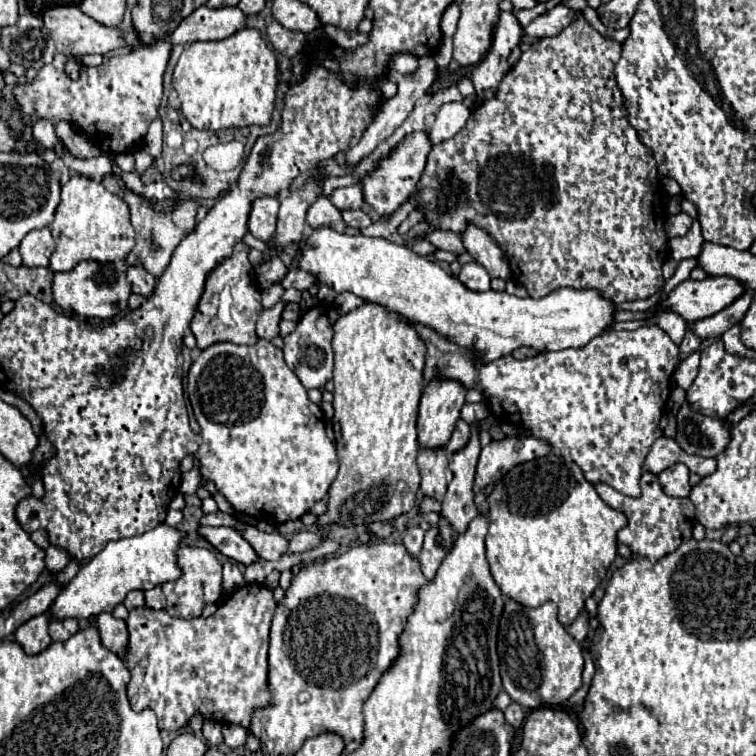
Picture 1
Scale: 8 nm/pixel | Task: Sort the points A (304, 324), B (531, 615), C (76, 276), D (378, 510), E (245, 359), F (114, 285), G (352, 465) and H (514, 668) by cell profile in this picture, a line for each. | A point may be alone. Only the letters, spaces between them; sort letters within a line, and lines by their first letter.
A
B H
C F
D G
E

